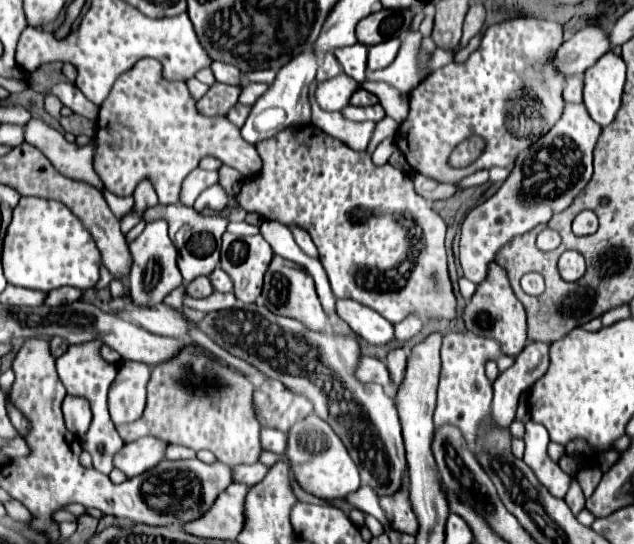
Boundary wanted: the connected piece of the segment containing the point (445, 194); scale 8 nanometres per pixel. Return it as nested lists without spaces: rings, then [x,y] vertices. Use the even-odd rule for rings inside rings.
[[[412,174],[412,180],[414,180],[414,186],[418,190],[420,196],[424,196],[428,202],[436,202],[436,200],[446,200],[446,198],[452,198],[460,188],[458,186],[446,186],[446,184],[440,184],[436,180],[430,180],[422,174]]]

